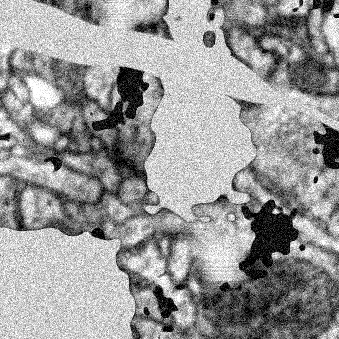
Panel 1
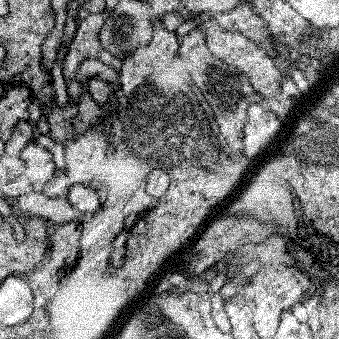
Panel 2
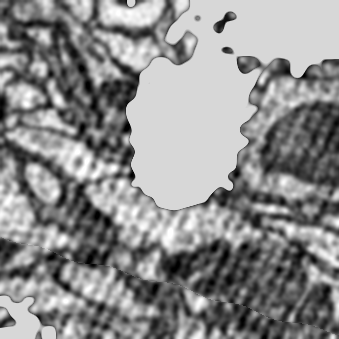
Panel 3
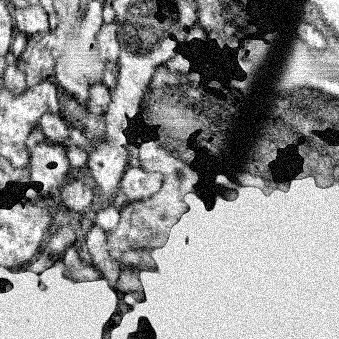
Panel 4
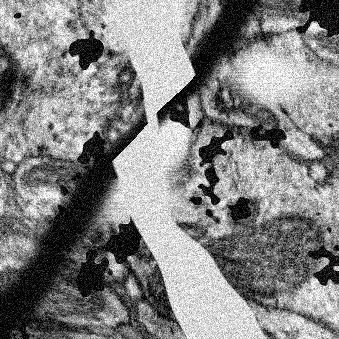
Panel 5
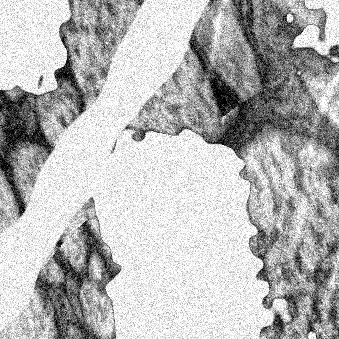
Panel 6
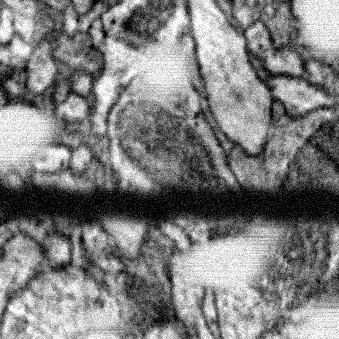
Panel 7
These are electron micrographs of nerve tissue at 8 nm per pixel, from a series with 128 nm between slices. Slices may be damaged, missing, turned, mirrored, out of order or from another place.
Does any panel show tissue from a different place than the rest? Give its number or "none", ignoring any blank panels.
6

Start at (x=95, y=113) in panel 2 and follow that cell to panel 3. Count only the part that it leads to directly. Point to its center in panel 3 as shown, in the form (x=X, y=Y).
(x=40, y=68)

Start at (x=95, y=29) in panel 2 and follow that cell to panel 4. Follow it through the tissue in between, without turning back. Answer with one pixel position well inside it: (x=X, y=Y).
(x=108, y=48)

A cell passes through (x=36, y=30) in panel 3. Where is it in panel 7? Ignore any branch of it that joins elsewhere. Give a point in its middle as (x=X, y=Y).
(x=83, y=85)

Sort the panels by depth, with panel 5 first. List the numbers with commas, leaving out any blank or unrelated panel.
5, 1, 3, 7, 4, 2

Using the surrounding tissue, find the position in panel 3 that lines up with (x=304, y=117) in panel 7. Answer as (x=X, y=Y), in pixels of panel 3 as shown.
(x=283, y=94)

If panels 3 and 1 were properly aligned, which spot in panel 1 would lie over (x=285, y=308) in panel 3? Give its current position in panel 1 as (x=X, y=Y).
(x=322, y=325)

